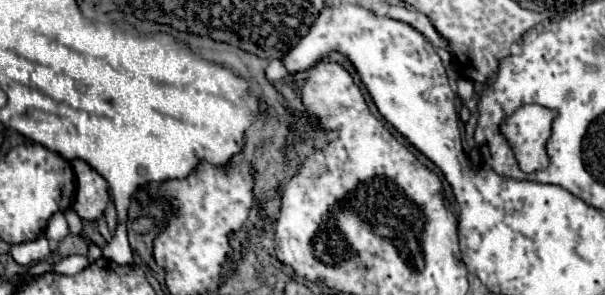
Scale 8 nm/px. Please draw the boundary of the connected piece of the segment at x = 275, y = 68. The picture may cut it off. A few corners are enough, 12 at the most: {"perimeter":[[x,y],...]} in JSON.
{"perimeter":[[272,60],[266,68],[268,80],[276,82],[288,76],[280,60]]}

